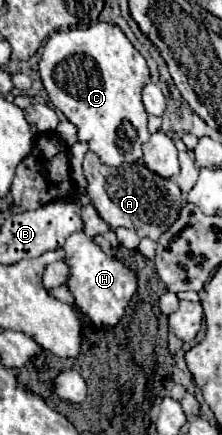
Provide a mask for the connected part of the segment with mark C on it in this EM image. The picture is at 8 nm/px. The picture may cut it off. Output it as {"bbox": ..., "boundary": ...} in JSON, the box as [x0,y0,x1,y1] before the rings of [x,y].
{"bbox":[38,22,150,166],"boundary":[[[98,22],[90,28],[54,32],[44,44],[38,68],[50,102],[78,128],[78,140],[88,142],[90,150],[96,152],[106,166],[120,166],[122,162],[136,162],[142,158],[142,146],[148,142],[150,132],[146,128],[148,114],[144,110],[140,92],[150,80],[150,70],[144,56],[132,46],[120,26],[112,22]]]}

